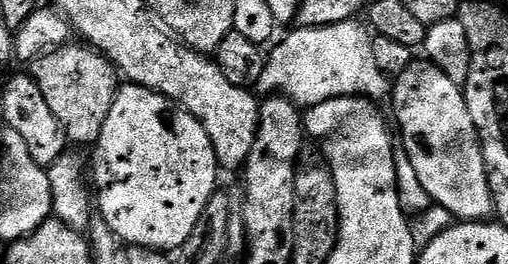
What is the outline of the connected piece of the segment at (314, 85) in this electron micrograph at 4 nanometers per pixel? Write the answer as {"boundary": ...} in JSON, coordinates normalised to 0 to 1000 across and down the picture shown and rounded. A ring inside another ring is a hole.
{"boundary":[[[705,80],[656,98],[585,106],[531,186],[506,333],[520,360],[555,356],[593,409],[628,398],[659,367],[713,364],[748,386],[770,348],[768,299],[742,261],[728,117]]]}

